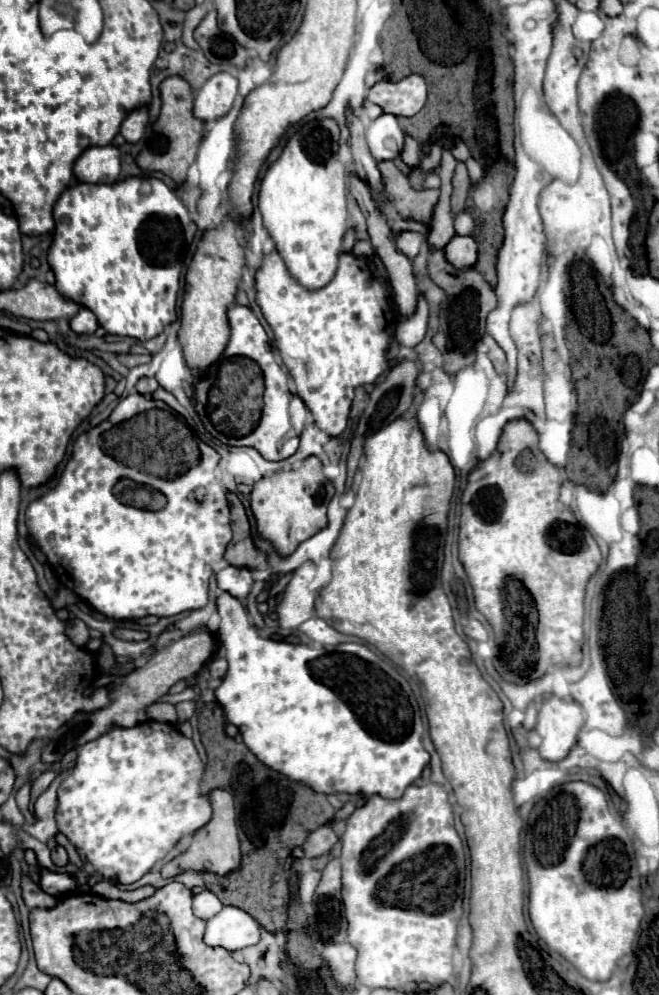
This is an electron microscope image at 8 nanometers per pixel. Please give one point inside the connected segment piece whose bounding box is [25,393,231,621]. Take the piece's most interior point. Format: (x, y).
(128, 563)

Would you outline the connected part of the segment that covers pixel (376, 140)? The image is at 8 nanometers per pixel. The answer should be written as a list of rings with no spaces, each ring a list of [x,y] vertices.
[[[383,113],[379,115],[367,129],[367,145],[375,161],[395,159],[403,151],[405,133],[395,115]]]

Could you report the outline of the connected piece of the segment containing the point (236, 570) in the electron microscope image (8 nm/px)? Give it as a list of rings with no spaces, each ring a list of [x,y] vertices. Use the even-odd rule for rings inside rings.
[[[225,567],[221,569],[217,575],[217,585],[221,591],[237,597],[237,599],[245,599],[251,591],[251,585],[253,585],[253,577],[251,577],[251,571],[249,569],[243,569],[243,567]]]

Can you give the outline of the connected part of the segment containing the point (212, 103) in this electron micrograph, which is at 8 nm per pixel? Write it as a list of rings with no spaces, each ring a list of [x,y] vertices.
[[[227,71],[215,73],[205,81],[195,97],[195,117],[201,121],[213,121],[223,117],[237,95],[237,79]]]

